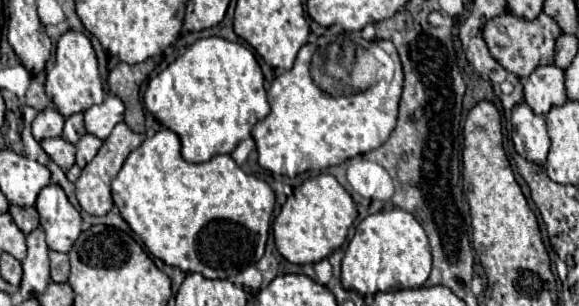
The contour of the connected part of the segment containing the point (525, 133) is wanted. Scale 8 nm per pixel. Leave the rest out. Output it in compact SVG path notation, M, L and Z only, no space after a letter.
M524 101L512 109L512 141L516 151L534 163L544 163L550 139L546 133L546 117L534 113Z

